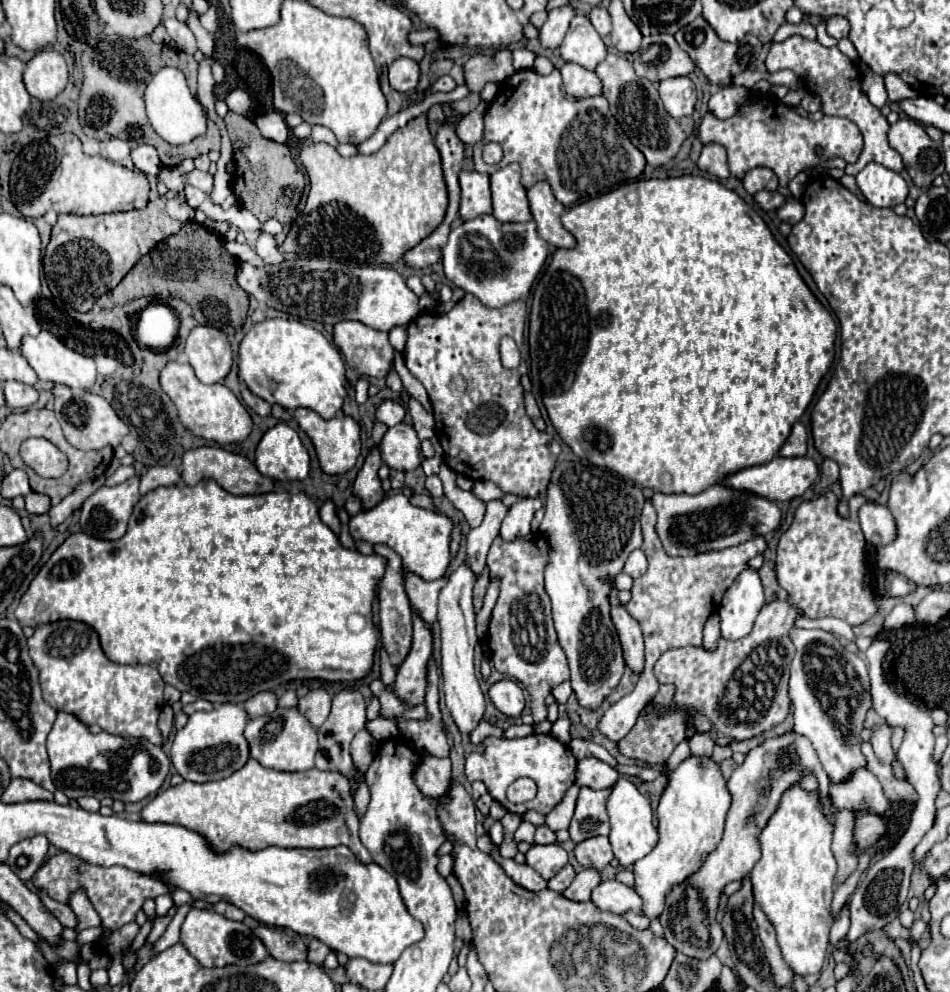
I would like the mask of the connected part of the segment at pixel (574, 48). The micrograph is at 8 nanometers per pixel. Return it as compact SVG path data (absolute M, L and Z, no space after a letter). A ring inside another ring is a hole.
M575 15L561 43L561 59L595 69L607 57L607 47L585 15Z

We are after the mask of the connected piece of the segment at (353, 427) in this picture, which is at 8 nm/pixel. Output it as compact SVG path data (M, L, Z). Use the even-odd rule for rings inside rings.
M295 409L295 421L311 437L319 463L321 463L321 469L325 473L329 473L329 475L347 473L355 465L359 451L361 451L361 435L359 435L361 429L353 417L341 415L341 417L333 417L333 419L323 419L311 409Z

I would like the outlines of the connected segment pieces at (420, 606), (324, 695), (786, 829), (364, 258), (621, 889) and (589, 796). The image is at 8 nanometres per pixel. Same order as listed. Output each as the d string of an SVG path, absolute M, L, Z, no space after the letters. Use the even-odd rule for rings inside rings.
M417 575L405 577L405 591L413 607L413 617L419 617L429 629L437 621L437 595L447 583L447 577L435 581L421 581Z
M323 687L313 689L299 699L299 709L305 717L309 717L313 727L321 727L331 713L331 693Z
M791 785L781 797L777 813L773 813L759 835L761 859L749 875L755 903L775 927L785 963L799 975L819 973L825 963L829 929L833 925L831 901L837 873L831 837L833 825L825 819L817 795Z
M425 115L411 119L403 129L393 131L385 145L371 155L345 159L327 143L305 143L301 149L301 161L307 169L311 189L303 215L293 221L285 239L283 249L287 253L345 259L359 265L393 265L419 241L429 237L445 217L447 187L441 173L439 151L433 145Z
M611 879L611 881L603 881L601 885L597 885L597 889L593 889L593 897L591 901L603 909L603 911L611 911L611 913L627 913L633 911L637 915L643 913L643 901L641 897L627 885Z
M581 787L575 815L569 825L569 833L575 843L597 835L609 835L609 813L607 813L609 795L611 789L595 791L591 787Z

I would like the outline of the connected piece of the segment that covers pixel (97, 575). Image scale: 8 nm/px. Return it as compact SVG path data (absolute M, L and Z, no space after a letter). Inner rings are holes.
M203 479L197 485L169 485L169 487L153 489L147 495L143 495L133 507L127 533L117 541L95 539L85 533L69 535L55 549L49 561L39 569L39 573L33 577L29 589L23 593L15 609L15 617L21 625L29 625L29 627L41 627L63 619L87 623L99 633L101 649L107 655L107 659L123 665L155 663L163 681L177 687L179 691L189 691L191 695L207 699L211 703L229 701L243 705L253 693L261 693L265 689L277 689L281 683L293 679L325 679L325 681L361 679L373 665L373 653L379 641L379 631L371 621L371 601L375 595L375 585L379 585L383 571L385 571L385 559L381 555L361 555L357 551L345 549L339 543L337 535L319 519L319 507L307 495L273 491L265 495L237 497L221 489L213 479ZM351 615L361 615L365 621L347 623Z

